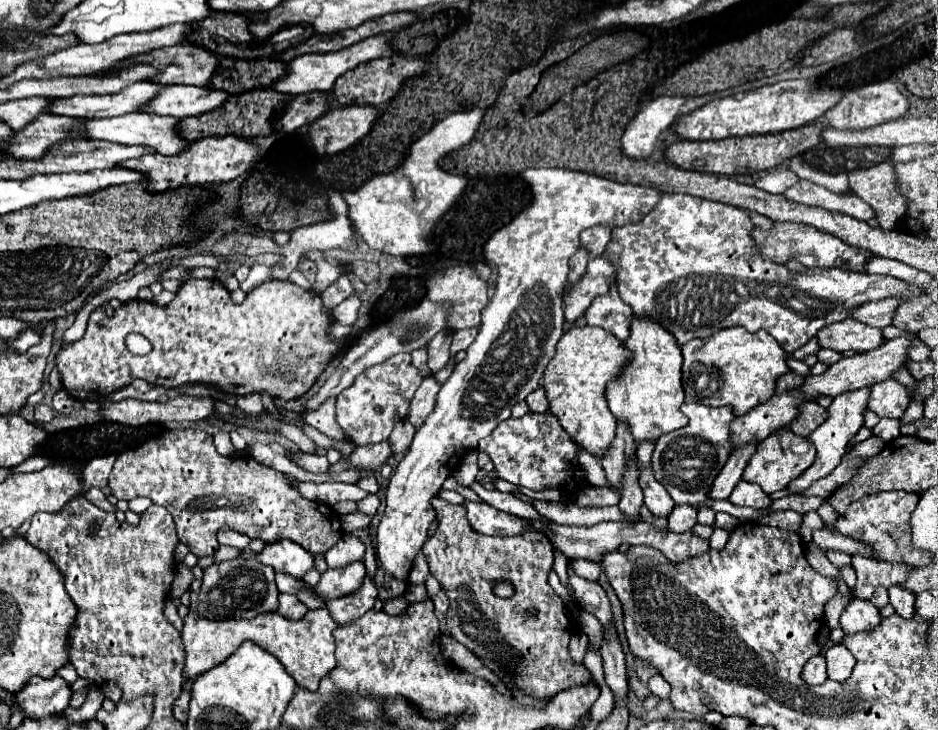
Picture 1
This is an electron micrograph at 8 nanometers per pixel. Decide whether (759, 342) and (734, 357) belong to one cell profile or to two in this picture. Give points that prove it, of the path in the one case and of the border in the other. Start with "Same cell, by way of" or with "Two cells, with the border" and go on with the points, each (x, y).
Same cell, by way of (747, 351)

